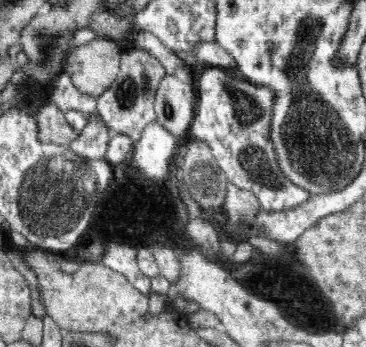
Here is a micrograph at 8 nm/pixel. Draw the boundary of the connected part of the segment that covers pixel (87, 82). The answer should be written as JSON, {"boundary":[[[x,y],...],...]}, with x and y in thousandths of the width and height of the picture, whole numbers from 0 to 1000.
{"boundary":[[[273,104],[191,141],[172,176],[169,205],[194,222],[219,268],[265,285],[311,239],[336,156],[322,127]]]}

